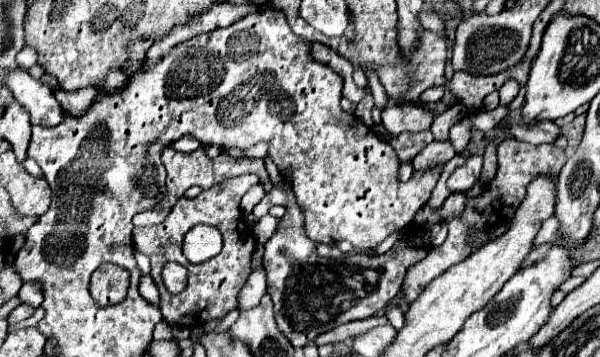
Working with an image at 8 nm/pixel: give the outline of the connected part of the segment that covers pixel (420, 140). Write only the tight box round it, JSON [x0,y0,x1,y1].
[390,130,432,162]

